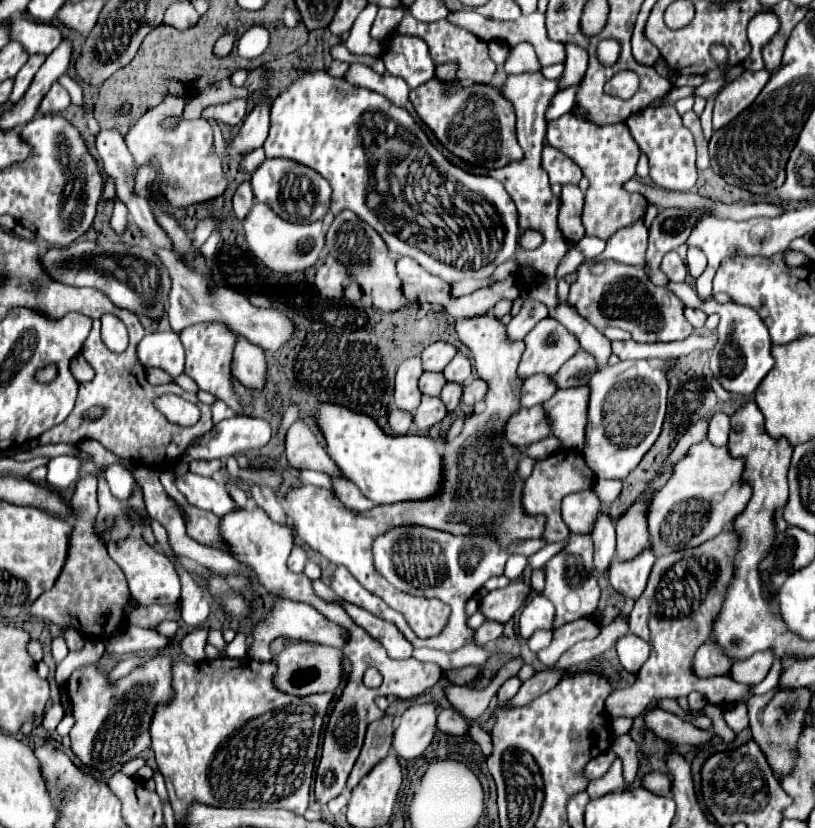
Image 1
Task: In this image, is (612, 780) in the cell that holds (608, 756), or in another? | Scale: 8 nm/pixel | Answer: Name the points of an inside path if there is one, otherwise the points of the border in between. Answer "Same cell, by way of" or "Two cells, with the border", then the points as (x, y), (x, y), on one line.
Two cells, with the border (589, 780), (602, 778), (612, 767), (615, 757)

